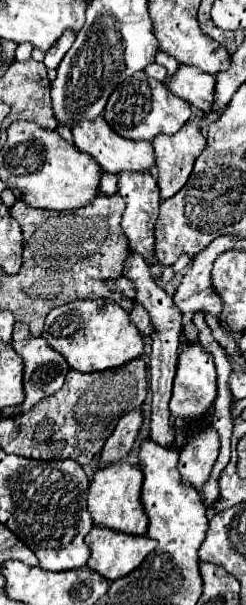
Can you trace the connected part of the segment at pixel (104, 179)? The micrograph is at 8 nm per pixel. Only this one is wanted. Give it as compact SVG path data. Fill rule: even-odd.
M100 174L98 192L100 192L100 196L114 196L118 192L118 188L116 188L116 176L102 176Z

